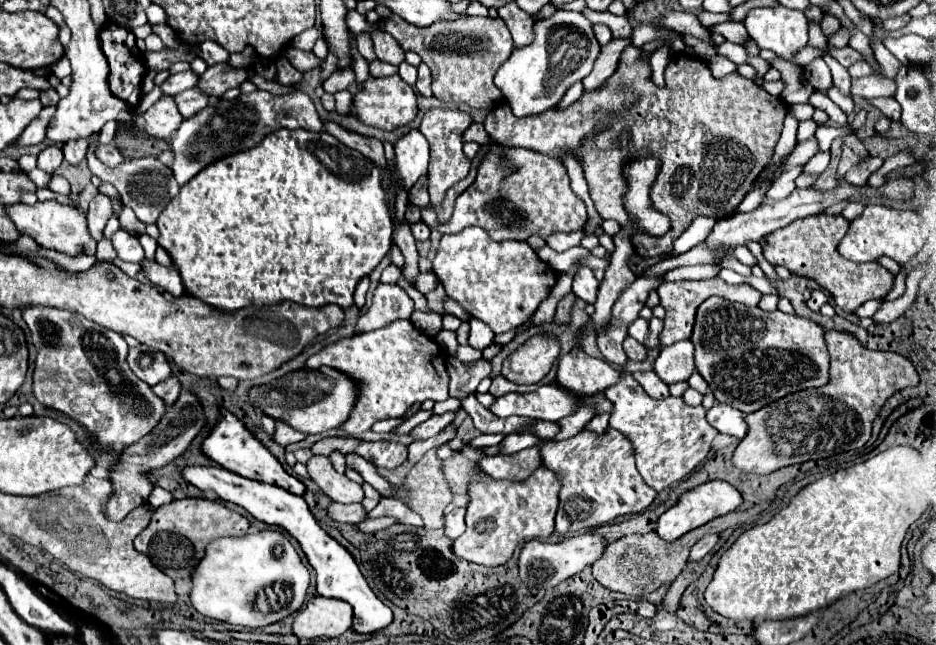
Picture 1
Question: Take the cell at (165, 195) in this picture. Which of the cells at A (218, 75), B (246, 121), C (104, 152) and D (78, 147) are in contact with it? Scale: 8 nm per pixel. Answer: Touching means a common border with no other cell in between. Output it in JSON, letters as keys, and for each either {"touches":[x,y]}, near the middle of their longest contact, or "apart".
{"A":"apart","B":{"touches":[174,177]},"C":{"touches":[102,161]},"D":{"touches":[87,149]}}

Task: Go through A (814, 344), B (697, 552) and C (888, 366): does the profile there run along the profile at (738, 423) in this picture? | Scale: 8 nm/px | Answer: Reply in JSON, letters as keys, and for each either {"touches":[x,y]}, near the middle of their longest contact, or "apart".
{"A":{"touches":[732,407]},"B":"apart","C":{"touches":[747,426]}}

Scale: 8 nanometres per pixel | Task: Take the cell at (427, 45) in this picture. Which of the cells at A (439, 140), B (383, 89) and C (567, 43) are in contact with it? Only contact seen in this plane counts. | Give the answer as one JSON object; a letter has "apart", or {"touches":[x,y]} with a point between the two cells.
{"A":{"touches":[454,106]},"B":"apart","C":{"touches":[496,72]}}

